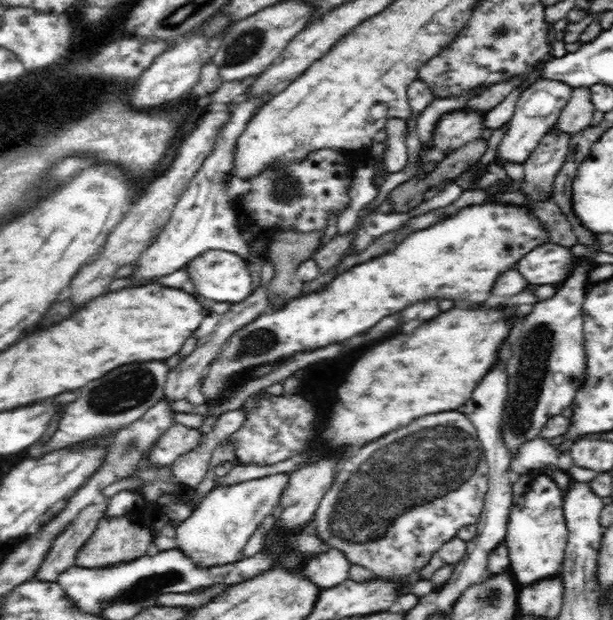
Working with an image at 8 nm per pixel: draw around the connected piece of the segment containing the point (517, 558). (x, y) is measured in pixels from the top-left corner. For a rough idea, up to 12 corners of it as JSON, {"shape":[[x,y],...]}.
{"shape":[[540,470],[517,476],[508,572],[524,586],[562,573],[564,492]]}

